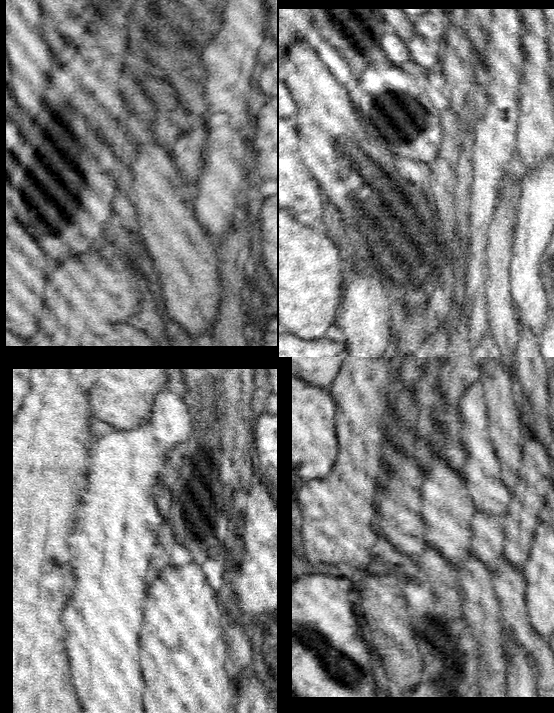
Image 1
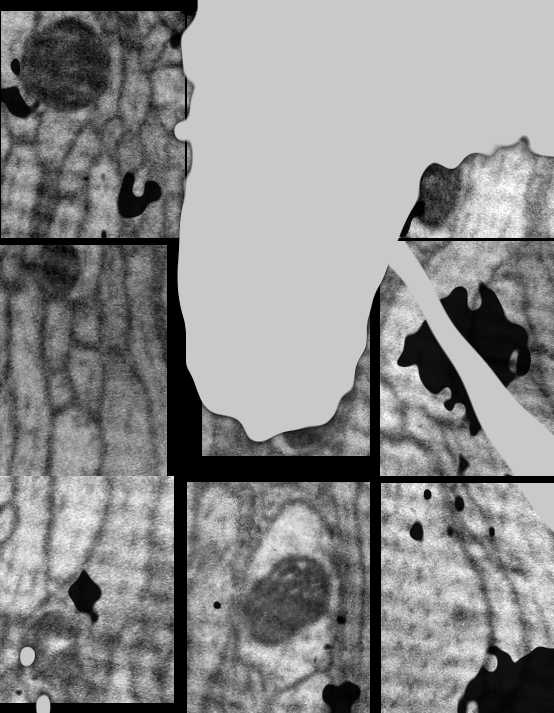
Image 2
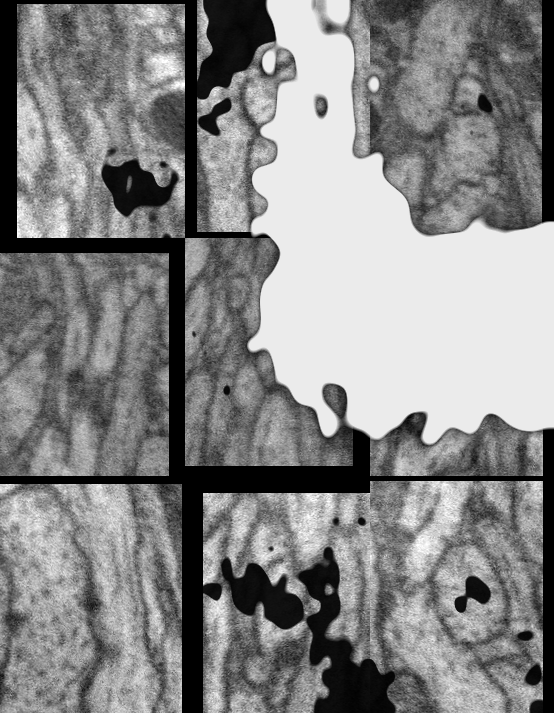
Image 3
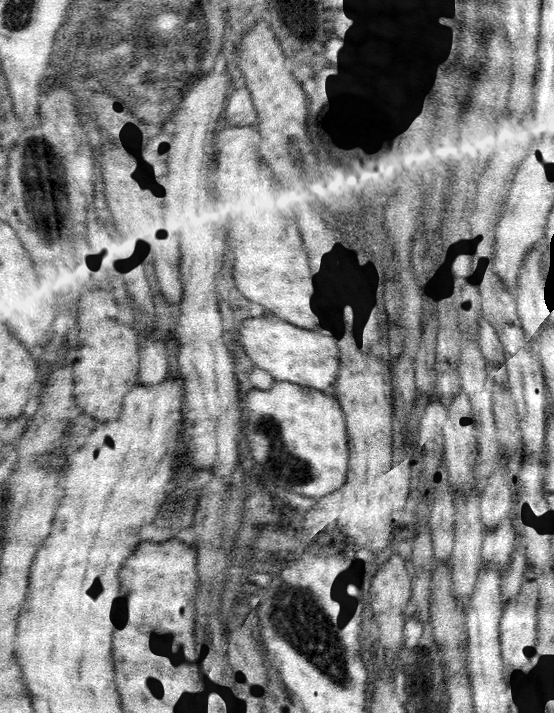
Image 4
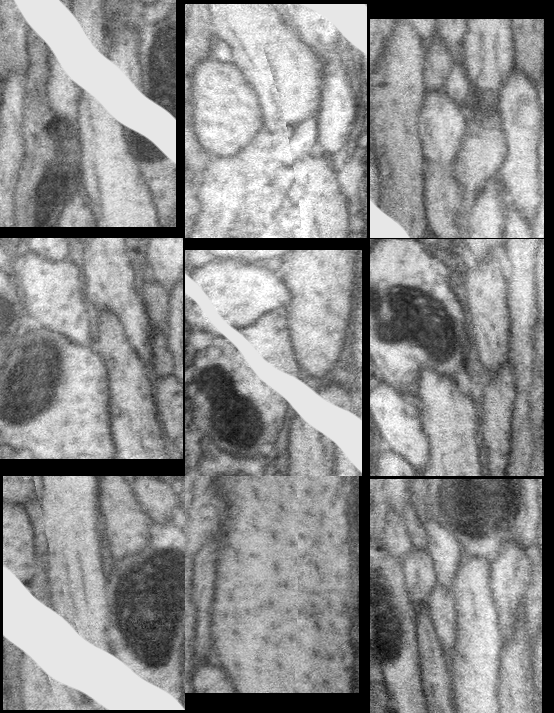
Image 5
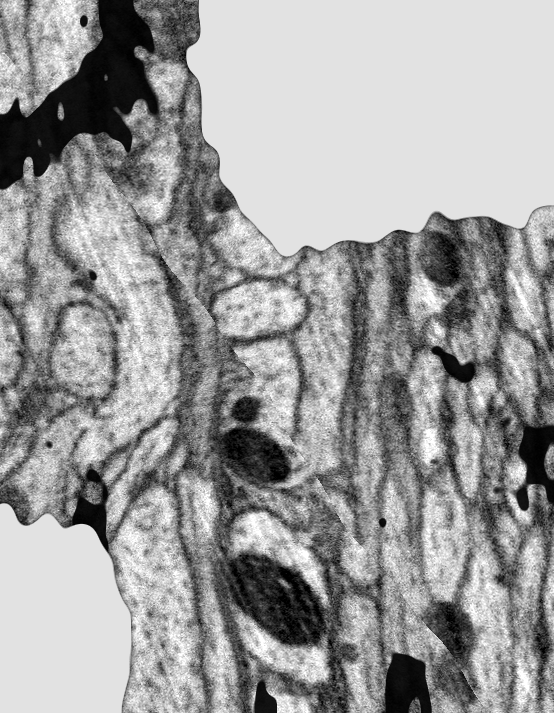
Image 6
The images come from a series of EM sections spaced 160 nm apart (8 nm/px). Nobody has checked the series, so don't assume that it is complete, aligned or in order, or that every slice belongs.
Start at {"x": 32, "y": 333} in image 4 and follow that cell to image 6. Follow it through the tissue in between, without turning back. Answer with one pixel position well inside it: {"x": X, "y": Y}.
{"x": 1, "y": 236}

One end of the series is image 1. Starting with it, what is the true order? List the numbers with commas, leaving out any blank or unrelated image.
1, 4, 3, 6, 2, 5

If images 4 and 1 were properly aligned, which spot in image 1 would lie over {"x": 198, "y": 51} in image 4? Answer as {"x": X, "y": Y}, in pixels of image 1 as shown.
{"x": 222, "y": 16}

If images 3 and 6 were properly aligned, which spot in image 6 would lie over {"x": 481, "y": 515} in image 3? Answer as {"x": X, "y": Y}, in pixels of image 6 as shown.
{"x": 74, "y": 287}

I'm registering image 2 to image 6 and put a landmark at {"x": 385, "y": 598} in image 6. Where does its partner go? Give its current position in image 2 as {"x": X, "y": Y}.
{"x": 156, "y": 583}

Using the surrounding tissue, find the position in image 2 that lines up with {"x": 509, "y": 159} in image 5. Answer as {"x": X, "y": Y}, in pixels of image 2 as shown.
{"x": 13, "y": 440}

